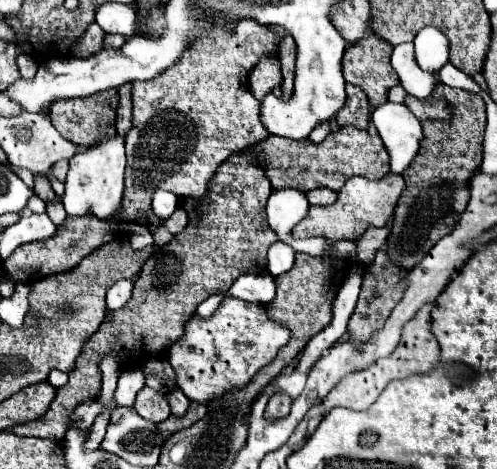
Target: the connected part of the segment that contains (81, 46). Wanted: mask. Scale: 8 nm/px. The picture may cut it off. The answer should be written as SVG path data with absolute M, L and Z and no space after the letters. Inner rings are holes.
M92 23L92 25L86 29L86 33L76 41L74 51L72 51L72 53L74 53L72 57L84 59L84 57L92 57L92 55L100 53L100 51L104 49L104 37L106 37L104 29L102 29L98 23Z

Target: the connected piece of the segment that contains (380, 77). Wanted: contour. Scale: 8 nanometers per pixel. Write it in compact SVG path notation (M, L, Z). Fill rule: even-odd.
M370 35L346 49L342 59L344 79L362 87L368 95L372 109L388 101L388 89L396 87L398 75L390 65L390 47L378 35Z

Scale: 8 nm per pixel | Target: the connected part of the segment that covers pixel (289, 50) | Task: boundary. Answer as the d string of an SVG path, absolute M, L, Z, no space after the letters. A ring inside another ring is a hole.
M286 35L282 41L282 45L278 47L278 59L282 63L282 93L284 97L282 99L290 99L292 95L292 83L294 83L294 59L296 59L296 43L290 35Z

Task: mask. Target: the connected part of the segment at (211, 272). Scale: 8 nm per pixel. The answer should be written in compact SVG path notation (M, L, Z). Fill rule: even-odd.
M234 153L230 159L226 159L218 167L216 175L210 179L206 197L182 201L182 209L188 213L186 229L182 233L178 233L172 243L168 243L164 247L156 247L152 259L148 259L144 263L142 271L138 273L136 281L134 281L134 291L132 291L130 301L122 309L110 311L108 321L104 321L100 325L100 329L84 343L84 349L78 355L74 369L68 373L70 375L68 383L64 387L56 389L56 397L54 397L52 405L48 407L48 411L34 421L14 425L12 431L22 437L40 437L40 439L62 441L68 431L68 425L72 421L74 409L80 403L90 401L92 397L98 395L98 391L102 387L100 361L106 355L114 353L118 357L120 369L140 369L148 359L166 359L170 347L178 339L182 339L186 321L190 321L194 317L194 311L202 301L206 301L210 295L226 293L240 275L248 275L248 273L266 275L268 273L268 257L266 257L268 249L272 243L278 241L276 233L270 229L270 225L266 221L266 201L268 201L270 193L272 193L272 185L266 179L266 175L260 169L256 169L256 161L252 157L248 157L246 153Z

